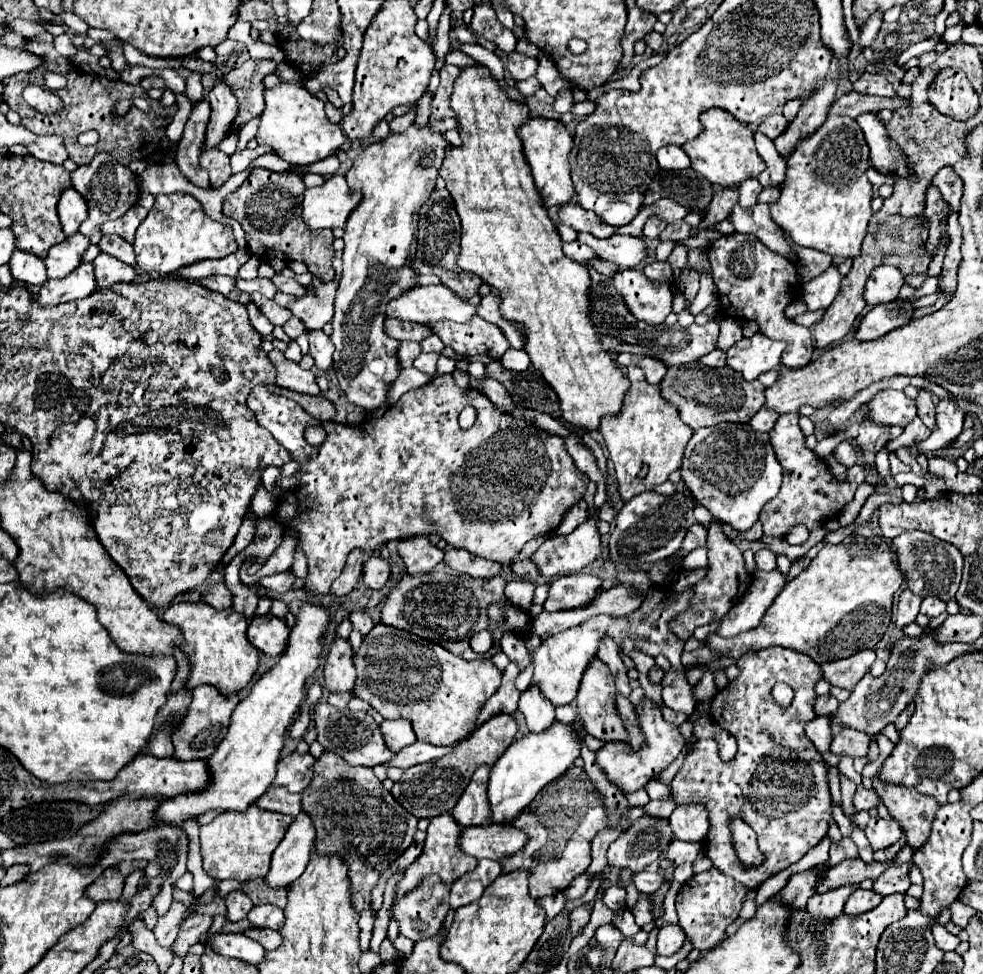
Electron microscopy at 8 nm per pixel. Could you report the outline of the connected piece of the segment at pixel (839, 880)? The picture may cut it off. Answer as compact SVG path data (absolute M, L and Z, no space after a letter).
M845 859L827 871L823 885L819 885L819 893L827 893L845 885L859 885L867 877L877 879L887 867L889 865L879 865L879 863L873 863L871 867L867 867L863 865L861 859Z

